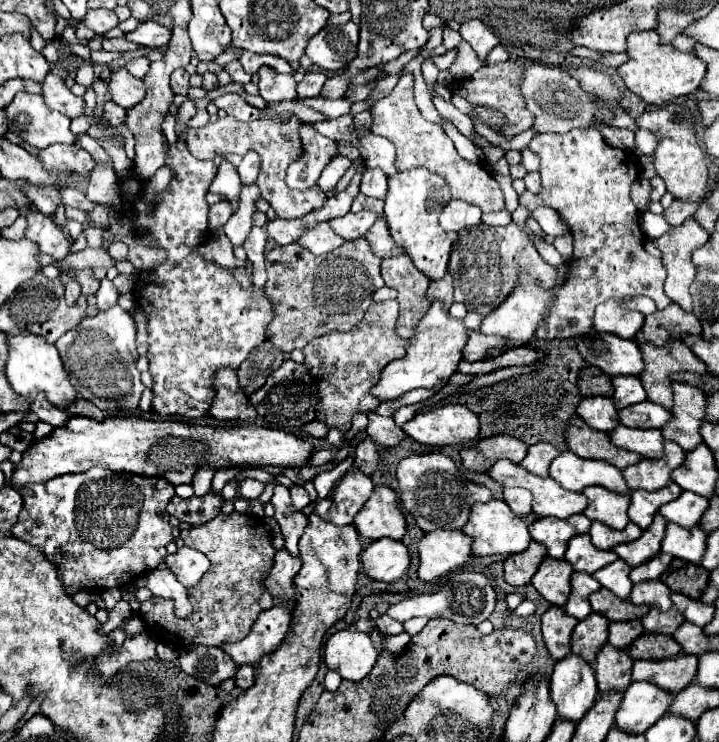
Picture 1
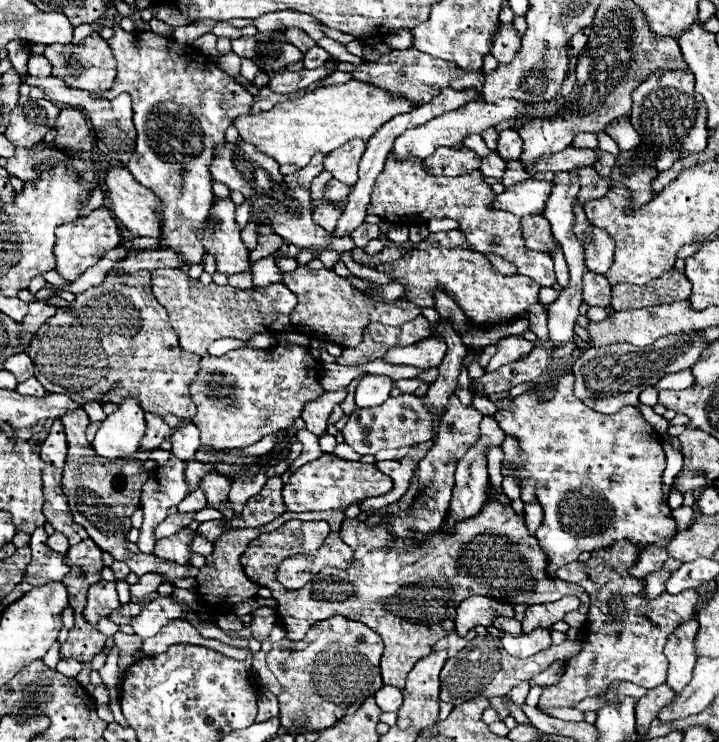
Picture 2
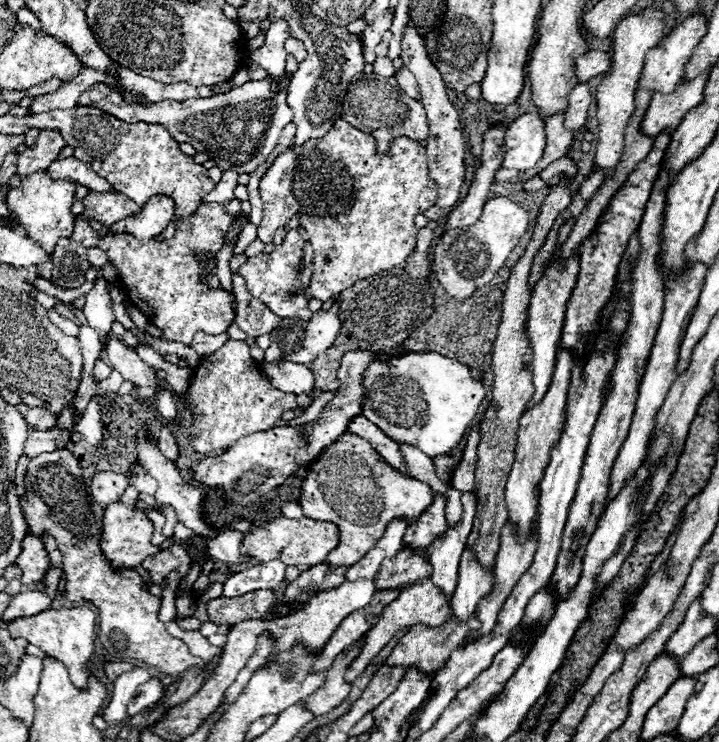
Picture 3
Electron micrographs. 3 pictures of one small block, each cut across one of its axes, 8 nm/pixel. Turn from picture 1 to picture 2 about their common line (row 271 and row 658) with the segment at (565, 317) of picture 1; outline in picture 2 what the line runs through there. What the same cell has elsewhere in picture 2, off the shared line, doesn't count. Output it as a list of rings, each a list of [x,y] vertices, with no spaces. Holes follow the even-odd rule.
[[[628,540],[614,542],[608,548],[598,548],[592,552],[592,558],[586,562],[570,562],[568,566],[562,566],[556,576],[564,582],[580,584],[588,594],[590,594],[590,612],[586,618],[584,634],[582,634],[582,650],[578,656],[566,660],[564,664],[564,676],[560,678],[558,684],[548,686],[542,696],[540,696],[540,708],[572,708],[584,698],[594,698],[608,688],[610,682],[616,680],[628,680],[644,688],[654,688],[666,682],[666,656],[662,654],[662,648],[668,640],[668,636],[680,626],[680,622],[692,620],[698,612],[700,606],[700,594],[694,592],[684,592],[684,594],[660,594],[658,598],[650,600],[644,596],[644,580],[630,576],[630,568],[638,562],[638,556],[642,552],[644,544],[634,544]]]

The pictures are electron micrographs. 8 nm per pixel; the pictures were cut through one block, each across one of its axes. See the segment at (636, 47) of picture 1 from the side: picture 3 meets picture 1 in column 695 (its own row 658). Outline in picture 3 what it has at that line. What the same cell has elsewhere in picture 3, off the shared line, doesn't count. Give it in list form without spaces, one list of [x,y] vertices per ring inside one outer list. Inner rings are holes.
[[[64,608],[64,610],[44,610],[36,616],[28,616],[28,618],[18,618],[16,622],[8,624],[8,632],[12,638],[26,638],[30,644],[38,646],[40,650],[44,650],[48,656],[60,660],[68,674],[70,680],[76,688],[86,690],[88,688],[88,676],[92,670],[92,656],[94,656],[94,640],[96,640],[96,632],[94,632],[94,620],[96,614],[90,608]]]

